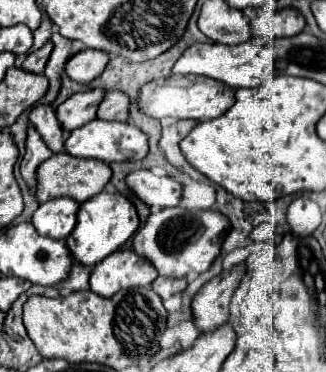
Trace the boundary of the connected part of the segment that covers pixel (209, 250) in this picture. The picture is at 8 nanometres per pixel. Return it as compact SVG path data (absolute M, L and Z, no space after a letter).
M175 206L149 214L147 222L133 236L133 250L143 258L147 258L161 276L181 278L187 276L187 272L205 272L219 254L221 242L227 232L229 232L229 222L223 214L213 210L191 212Z

